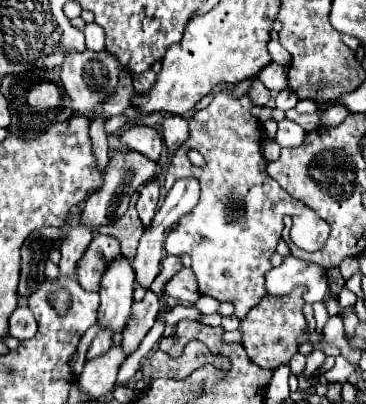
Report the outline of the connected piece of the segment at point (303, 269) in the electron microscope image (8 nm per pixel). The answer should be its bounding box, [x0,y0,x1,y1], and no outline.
[266,255,326,303]

